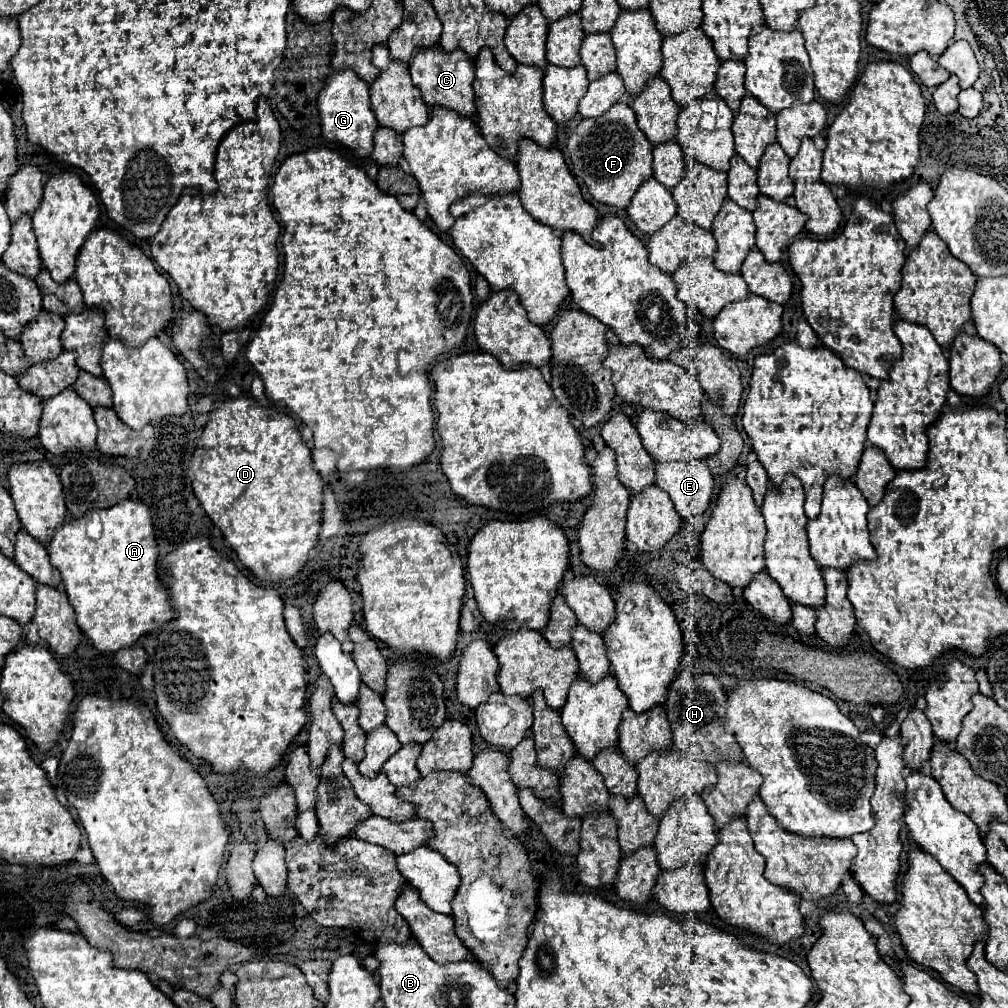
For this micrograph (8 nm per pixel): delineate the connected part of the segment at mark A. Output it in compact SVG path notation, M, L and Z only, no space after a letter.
M123 500L109 510L91 510L79 520L69 520L59 526L47 544L51 564L61 572L65 592L75 608L79 628L91 638L101 652L117 652L131 648L141 636L159 630L165 622L175 618L165 586L159 582L157 556L159 548L153 534L151 514L143 502Z

